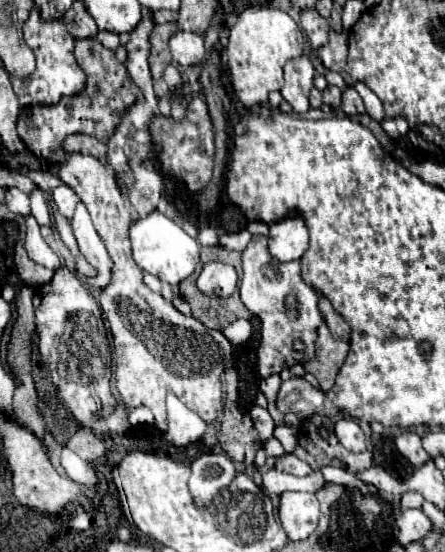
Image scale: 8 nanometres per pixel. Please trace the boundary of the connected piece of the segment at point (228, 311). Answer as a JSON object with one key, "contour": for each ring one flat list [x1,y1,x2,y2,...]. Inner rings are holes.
{"contour":[[193,274,189,280,179,284,179,292,181,292,183,300,191,306,193,318,197,318,207,328,217,328,217,330,223,330,225,326,233,324,237,318,251,320,251,314,245,310,241,300,237,300,239,292,235,292,227,300,213,298,213,296,203,296,195,286,195,278,197,276]]}

